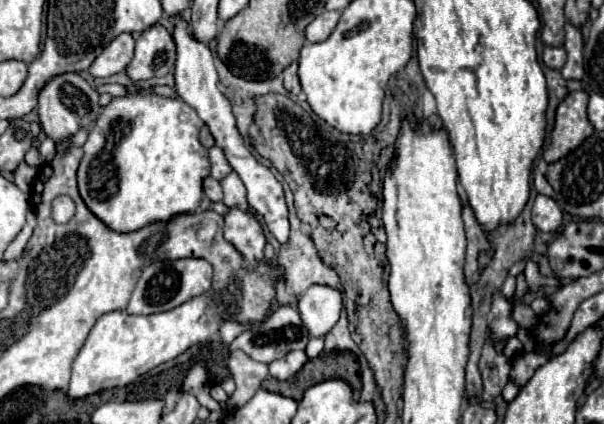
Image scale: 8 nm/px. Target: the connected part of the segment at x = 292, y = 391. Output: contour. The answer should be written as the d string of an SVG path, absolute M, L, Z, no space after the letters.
M331 351L321 353L317 359L311 359L303 365L303 369L291 377L289 381L277 381L273 377L263 381L263 387L271 393L279 393L299 401L303 391L311 385L317 385L327 379L341 379L347 381L357 395L361 391L361 375L359 375L359 361L351 351Z

